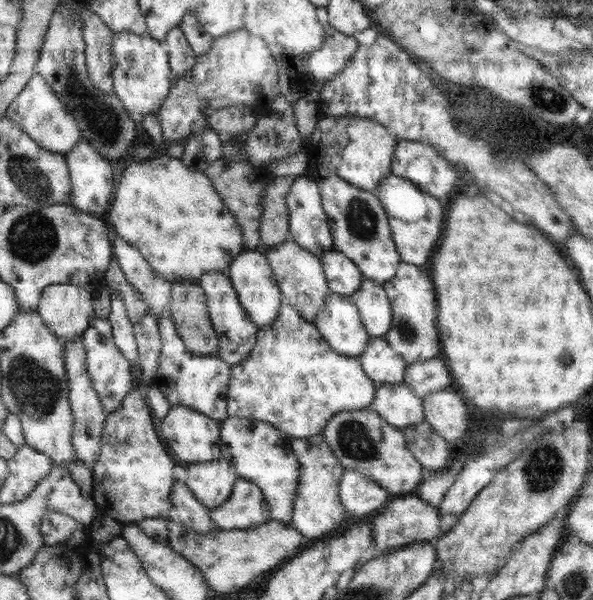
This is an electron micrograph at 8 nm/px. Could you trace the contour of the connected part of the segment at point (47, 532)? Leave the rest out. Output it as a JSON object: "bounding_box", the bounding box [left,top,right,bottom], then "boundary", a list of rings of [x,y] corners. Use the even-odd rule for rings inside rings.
{"bounding_box":[40,510,79,547],"boundary":[[[54,510],[45,511],[40,522],[43,543],[51,547],[65,545],[79,527],[79,523],[66,514]]]}

